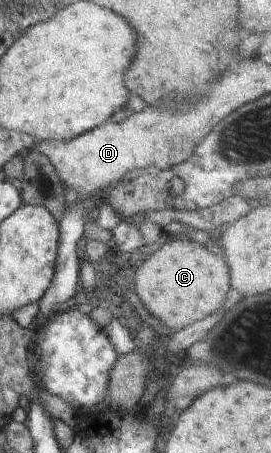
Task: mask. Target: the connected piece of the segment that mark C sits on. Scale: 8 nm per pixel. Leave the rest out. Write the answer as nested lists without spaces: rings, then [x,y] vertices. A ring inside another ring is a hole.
[[[168,240],[135,270],[135,291],[147,311],[169,327],[183,327],[217,311],[229,293],[229,271],[217,257],[199,242]]]

